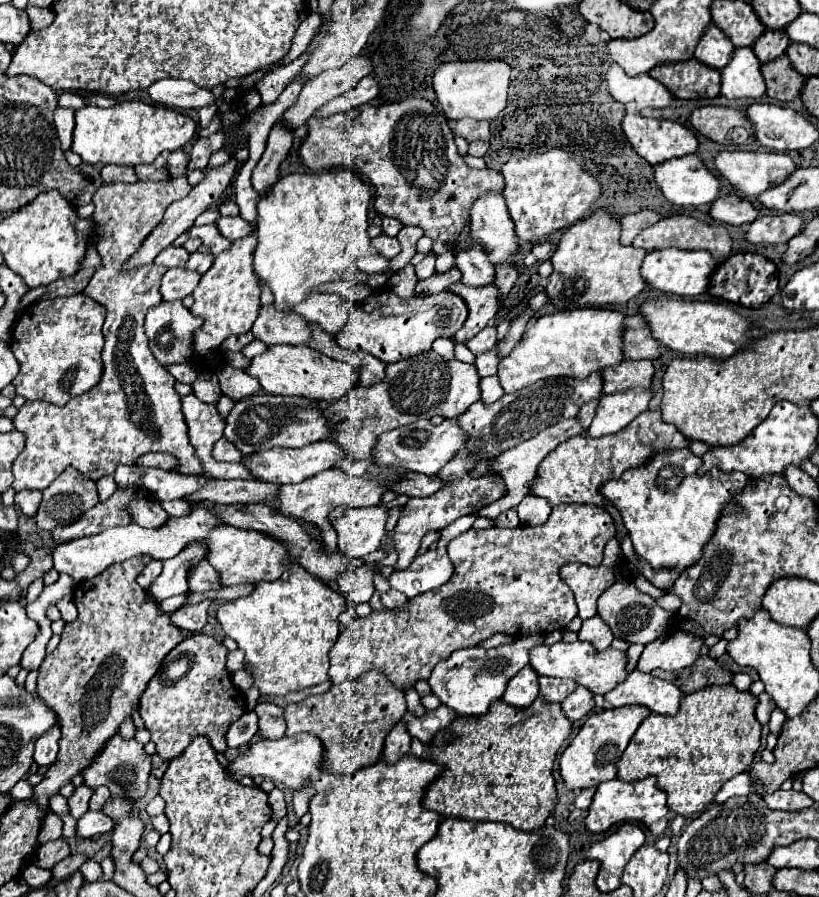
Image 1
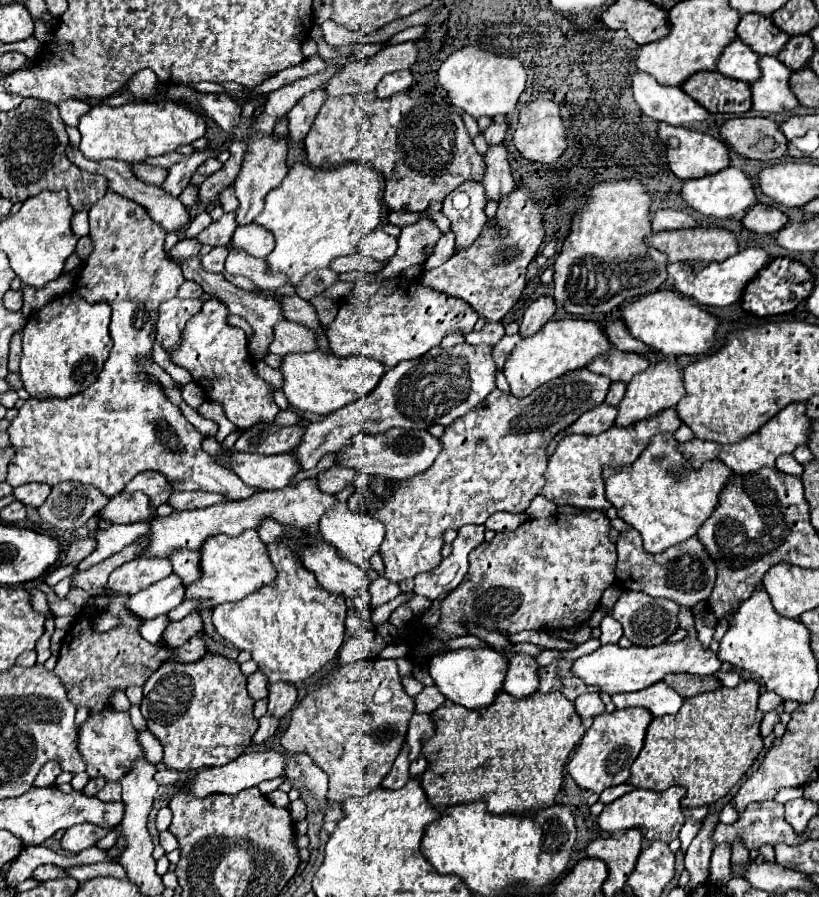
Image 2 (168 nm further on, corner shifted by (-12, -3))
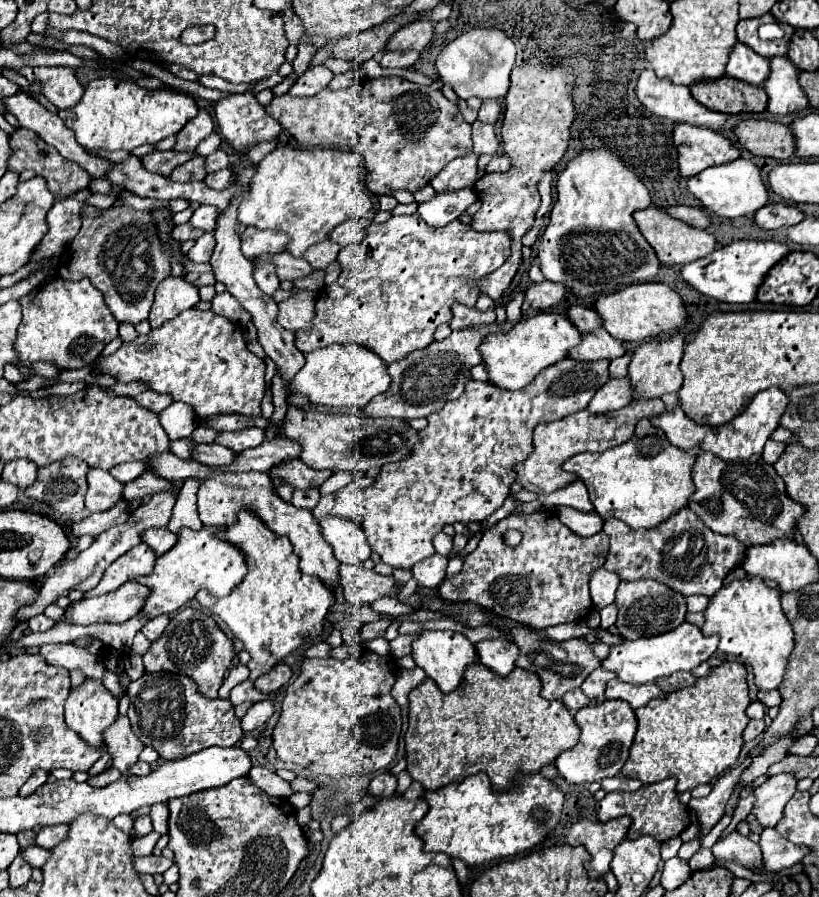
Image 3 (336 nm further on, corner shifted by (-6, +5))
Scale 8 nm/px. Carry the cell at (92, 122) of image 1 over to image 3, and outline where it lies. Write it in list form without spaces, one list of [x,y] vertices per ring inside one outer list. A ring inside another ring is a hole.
[[[104,76],[92,80],[80,102],[72,108],[60,110],[58,116],[70,128],[84,148],[104,148],[104,150],[124,150],[130,152],[142,144],[154,144],[166,136],[176,134],[186,120],[194,118],[198,106],[190,94],[176,92],[170,88],[146,90],[136,82]]]

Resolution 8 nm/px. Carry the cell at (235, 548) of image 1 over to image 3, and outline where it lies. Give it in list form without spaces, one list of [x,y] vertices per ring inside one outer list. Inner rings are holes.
[[[202,526],[202,530],[198,532],[182,528],[178,532],[178,542],[174,544],[174,548],[156,558],[152,574],[132,578],[132,582],[138,582],[150,590],[150,596],[140,610],[148,620],[180,610],[188,600],[196,596],[200,588],[206,588],[212,596],[226,596],[236,588],[242,576],[246,576],[244,556],[238,554],[238,548],[234,548],[232,544],[218,540],[218,530],[222,528],[210,530],[210,526]]]

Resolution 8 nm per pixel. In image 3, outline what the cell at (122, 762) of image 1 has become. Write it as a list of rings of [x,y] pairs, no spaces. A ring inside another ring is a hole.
[[[86,678],[78,688],[70,690],[64,706],[66,724],[88,744],[102,748],[102,730],[118,716],[118,698],[110,694],[100,680]]]

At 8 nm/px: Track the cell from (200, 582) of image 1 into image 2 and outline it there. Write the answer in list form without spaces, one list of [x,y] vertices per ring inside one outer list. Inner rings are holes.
[[[176,552],[176,556],[172,556],[170,562],[172,562],[174,572],[182,578],[182,582],[186,586],[200,580],[200,576],[202,576],[200,552]]]

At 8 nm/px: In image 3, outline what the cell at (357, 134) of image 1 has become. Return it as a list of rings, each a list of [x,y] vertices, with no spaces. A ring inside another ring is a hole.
[[[382,76],[382,78],[374,78],[374,80],[364,78],[364,80],[358,80],[358,82],[356,82],[354,86],[350,86],[350,88],[336,90],[336,92],[332,92],[332,90],[322,90],[322,92],[318,92],[318,94],[312,96],[312,98],[294,98],[294,96],[290,96],[290,94],[282,94],[282,96],[274,96],[272,102],[270,102],[268,106],[264,106],[264,110],[266,110],[268,116],[272,116],[284,130],[288,130],[288,132],[298,140],[298,144],[300,144],[302,148],[344,148],[344,150],[356,152],[356,154],[362,158],[364,166],[366,166],[366,176],[364,176],[366,188],[368,188],[370,192],[374,192],[374,194],[390,194],[392,190],[400,190],[400,188],[410,190],[410,192],[416,192],[418,188],[426,186],[428,180],[432,180],[432,178],[436,176],[436,172],[440,172],[450,160],[454,160],[454,158],[458,158],[458,156],[462,156],[462,154],[466,154],[466,152],[472,150],[470,124],[462,118],[458,106],[452,104],[450,100],[446,100],[438,88],[430,88],[430,86],[420,86],[420,84],[408,82],[408,80],[402,78],[402,76]]]

